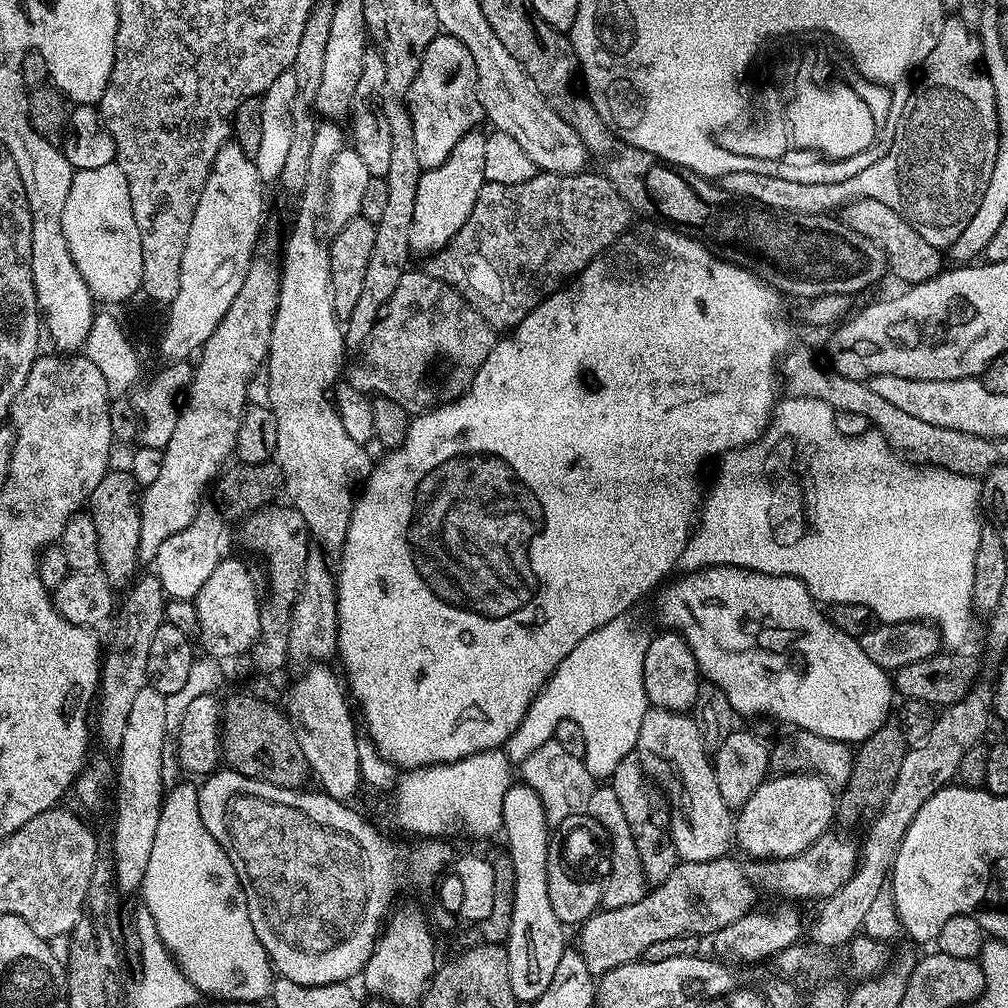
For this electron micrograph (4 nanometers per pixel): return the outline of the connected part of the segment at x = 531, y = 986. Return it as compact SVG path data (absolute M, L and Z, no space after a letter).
M516 782L508 789L504 803L502 836L508 839L506 855L514 866L514 914L510 918L510 934L506 941L510 986L514 986L517 1001L537 1000L550 986L558 958L566 951L565 925L554 918L550 898L546 890L546 866L548 865L548 837L550 825L545 820L543 804L538 794L526 783Z

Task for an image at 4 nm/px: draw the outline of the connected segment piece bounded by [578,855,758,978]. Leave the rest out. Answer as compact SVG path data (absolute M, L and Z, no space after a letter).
M731 855L722 856L719 860L710 862L690 862L689 860L677 863L674 870L670 870L670 878L666 882L655 885L645 892L644 897L634 906L622 906L621 908L604 908L594 913L585 924L579 925L580 944L578 951L586 962L586 966L592 971L593 977L599 978L605 972L614 970L614 966L622 966L631 960L639 960L644 955L646 946L654 942L663 942L666 938L678 938L679 936L694 936L697 938L711 937L713 933L730 926L744 915L753 911L758 892L756 884L744 873L744 868L738 861L732 860Z

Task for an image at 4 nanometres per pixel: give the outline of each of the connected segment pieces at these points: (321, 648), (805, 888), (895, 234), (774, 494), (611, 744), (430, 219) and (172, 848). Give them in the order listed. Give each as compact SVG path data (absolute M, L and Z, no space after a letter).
M309 551L300 583L300 593L292 607L292 629L288 643L288 659L294 665L307 666L317 662L328 662L337 655L338 614L336 613L336 579L329 572L325 553Z
M829 830L811 844L802 854L791 856L785 860L765 859L756 868L756 884L770 892L778 892L784 896L794 896L798 900L823 901L838 886L846 886L850 882L850 874L854 874L858 863L858 844L848 836L839 836L836 830Z
M862 198L850 202L842 210L842 220L861 240L869 245L876 244L877 250L875 249L875 251L879 253L882 260L882 255L884 255L889 270L901 280L901 285L911 286L932 280L940 275L945 267L944 260L940 257L943 256L941 249L930 246L930 242L926 242L926 238L922 238L912 229L910 222L906 222L898 214L894 214L894 210L890 210L890 206L882 206L882 202L878 202L877 199Z
M788 396L777 403L764 435L758 437L753 444L745 444L743 448L735 448L719 457L716 477L709 488L707 485L706 495L698 512L698 527L689 535L686 550L682 550L680 555L679 567L684 568L685 573L714 566L735 566L755 572L769 572L772 576L793 576L805 584L816 601L828 606L858 602L858 606L866 606L877 621L885 624L927 621L935 625L941 637L947 632L964 632L964 628L968 628L968 620L974 615L974 554L978 554L978 538L982 527L980 484L971 476L905 458L893 449L879 430L869 430L861 436L838 434L838 426L828 428L828 415L832 412L832 408L818 398Z
M624 616L614 618L614 622L606 622L594 634L586 634L566 658L554 670L538 695L548 704L553 704L556 712L562 713L564 720L573 720L582 726L582 738L586 738L586 750L583 761L590 774L597 781L607 781L614 774L618 762L622 758L633 755L638 742L638 726L642 726L642 718L649 710L646 690L644 689L644 655L650 639L650 632L644 628L631 628Z
M473 130L450 150L450 158L442 162L442 166L434 166L421 171L418 182L418 194L414 201L414 223L410 225L410 246L413 253L435 254L446 247L450 238L466 226L466 218L470 218L470 210L474 210L474 202L478 202L478 194L486 183L484 179L485 153L487 135L483 131Z
M180 782L165 795L154 848L138 892L144 895L143 907L150 914L162 942L176 959L182 974L186 974L196 987L197 993L204 995L205 992L221 1002L241 1000L255 1005L259 1000L267 1001L271 997L274 979L272 959L254 934L254 926L247 913L246 894L230 858L220 843L204 829L198 806L198 788L195 783L192 784Z

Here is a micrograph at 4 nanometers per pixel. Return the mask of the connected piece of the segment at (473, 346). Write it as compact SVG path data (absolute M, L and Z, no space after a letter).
M409 270L402 274L398 290L388 299L376 328L353 359L357 360L352 369L351 364L347 369L346 380L373 397L385 396L409 414L430 412L467 392L497 339L497 329L491 328L456 289L428 272Z

